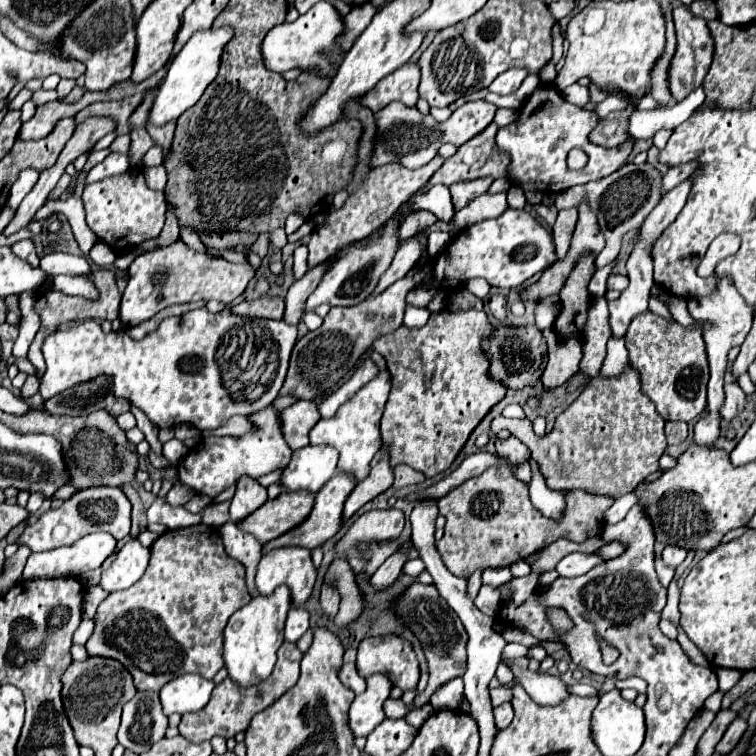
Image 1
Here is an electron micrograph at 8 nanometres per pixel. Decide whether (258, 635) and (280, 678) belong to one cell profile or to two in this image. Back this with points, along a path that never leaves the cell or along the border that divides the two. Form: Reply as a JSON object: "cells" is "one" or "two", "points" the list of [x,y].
{"cells":"two","points":[[228,676],[240,688],[250,688],[262,684],[273,672],[277,662],[277,651],[284,642]]}

